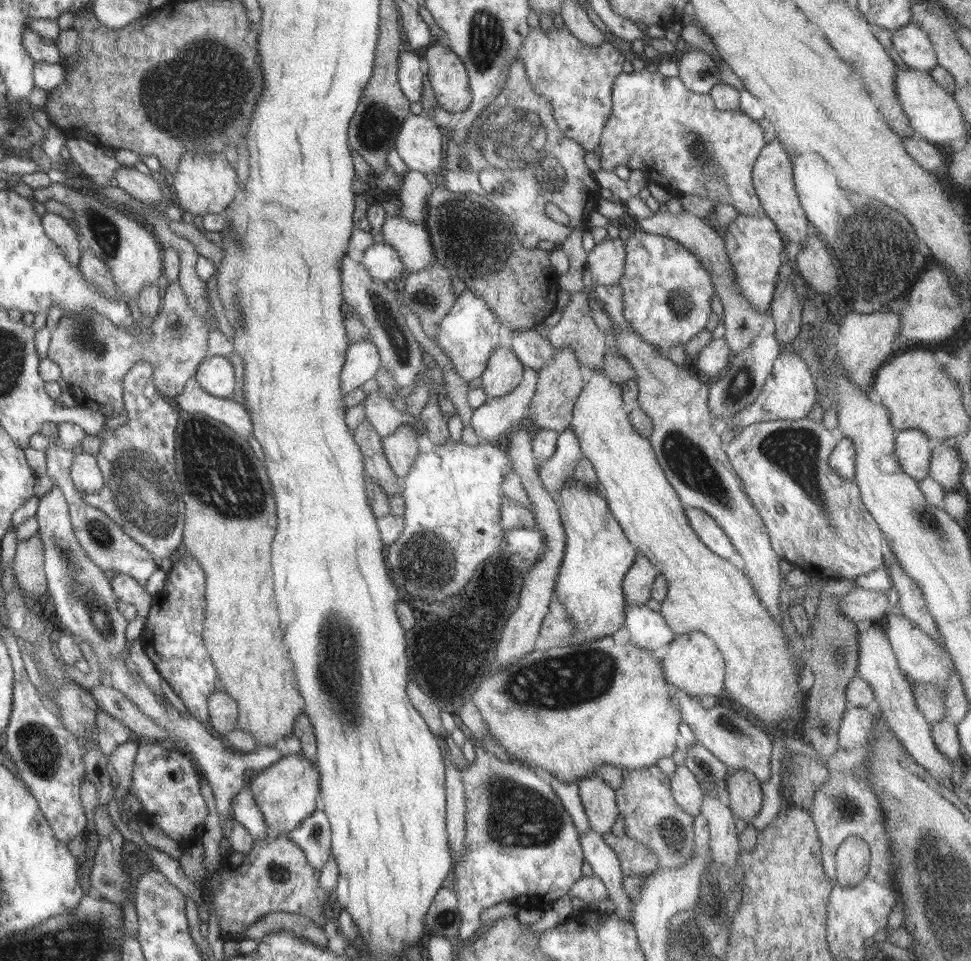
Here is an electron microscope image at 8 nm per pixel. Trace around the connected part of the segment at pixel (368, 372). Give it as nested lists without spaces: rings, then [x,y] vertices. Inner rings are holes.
[[[369,339],[352,343],[348,348],[344,368],[342,370],[342,389],[346,395],[356,388],[361,388],[364,382],[375,378],[382,366],[382,354],[378,346]]]

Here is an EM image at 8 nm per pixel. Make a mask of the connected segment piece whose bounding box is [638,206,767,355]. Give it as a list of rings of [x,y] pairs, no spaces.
[[[668,206],[664,212],[660,210],[648,219],[644,218],[638,221],[645,232],[676,240],[676,243],[697,256],[704,269],[710,273],[715,296],[718,296],[723,306],[721,316],[726,332],[723,338],[729,345],[732,355],[742,353],[744,349],[748,348],[748,345],[752,345],[752,341],[756,340],[756,337],[760,337],[767,316],[766,313],[758,312],[751,305],[751,302],[742,294],[739,285],[736,284],[736,278],[734,278],[734,274],[730,270],[730,264],[728,264],[728,255],[726,248],[724,248],[722,233],[707,226],[706,220],[702,220],[693,213],[688,213],[688,211],[682,210],[682,213],[674,215],[670,212]]]

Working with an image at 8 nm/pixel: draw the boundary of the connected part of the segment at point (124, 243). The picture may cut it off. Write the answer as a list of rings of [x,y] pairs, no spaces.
[[[50,183],[49,186],[36,188],[33,194],[37,202],[60,202],[72,212],[78,224],[79,236],[97,258],[108,266],[121,298],[128,301],[137,299],[144,288],[151,284],[156,285],[156,280],[162,276],[162,260],[160,260],[162,246],[156,242],[152,232],[148,232],[136,220],[124,216],[114,208],[100,204],[94,196],[86,196],[81,191],[60,183]]]

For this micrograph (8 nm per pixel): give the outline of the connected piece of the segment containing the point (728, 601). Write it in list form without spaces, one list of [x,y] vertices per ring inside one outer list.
[[[602,369],[593,371],[576,399],[570,430],[576,433],[585,458],[596,469],[599,493],[608,501],[624,534],[668,581],[667,595],[660,602],[659,613],[676,635],[700,631],[711,638],[725,660],[725,701],[751,719],[762,722],[766,731],[773,734],[782,732],[778,722],[790,720],[790,717],[802,718],[806,694],[796,676],[799,668],[787,647],[787,634],[767,611],[744,571],[714,554],[692,530],[683,502],[668,482],[650,439],[636,432],[629,413],[624,410],[622,386],[612,382]]]

